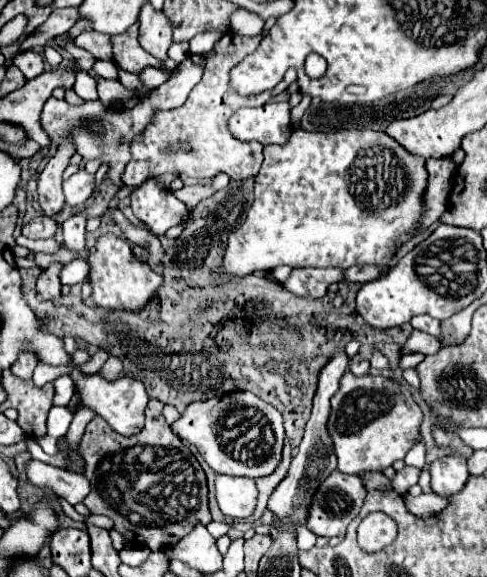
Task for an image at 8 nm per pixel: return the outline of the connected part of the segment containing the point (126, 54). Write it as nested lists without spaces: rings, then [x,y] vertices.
[[[139,23],[131,25],[127,29],[127,33],[111,37],[111,43],[113,43],[113,61],[117,65],[121,65],[121,69],[125,69],[129,73],[137,73],[137,75],[143,69],[147,69],[147,67],[163,69],[161,61],[157,61],[155,57],[149,57],[149,53],[145,53],[141,45],[135,45],[137,29],[139,29]]]

